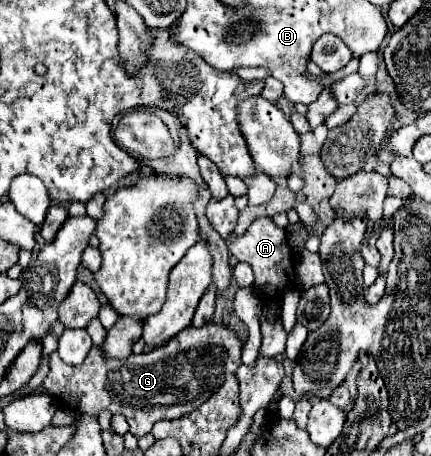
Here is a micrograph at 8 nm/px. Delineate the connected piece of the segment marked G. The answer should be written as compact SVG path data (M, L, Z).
M214 323L204 325L204 327L190 325L190 329L180 331L166 345L160 345L160 347L156 347L148 353L140 353L140 355L132 353L126 361L124 359L104 359L100 349L92 347L82 365L72 367L72 365L66 365L60 359L60 355L54 351L50 355L50 373L42 387L46 389L48 395L52 395L58 403L62 401L62 405L72 411L78 409L80 413L98 415L102 409L110 409L112 413L124 413L124 417L130 425L130 433L134 433L136 437L142 437L142 435L150 433L150 429L156 421L178 419L178 417L198 409L222 385L226 375L236 373L236 369L242 363L240 351L242 351L242 343L228 327L214 325Z

